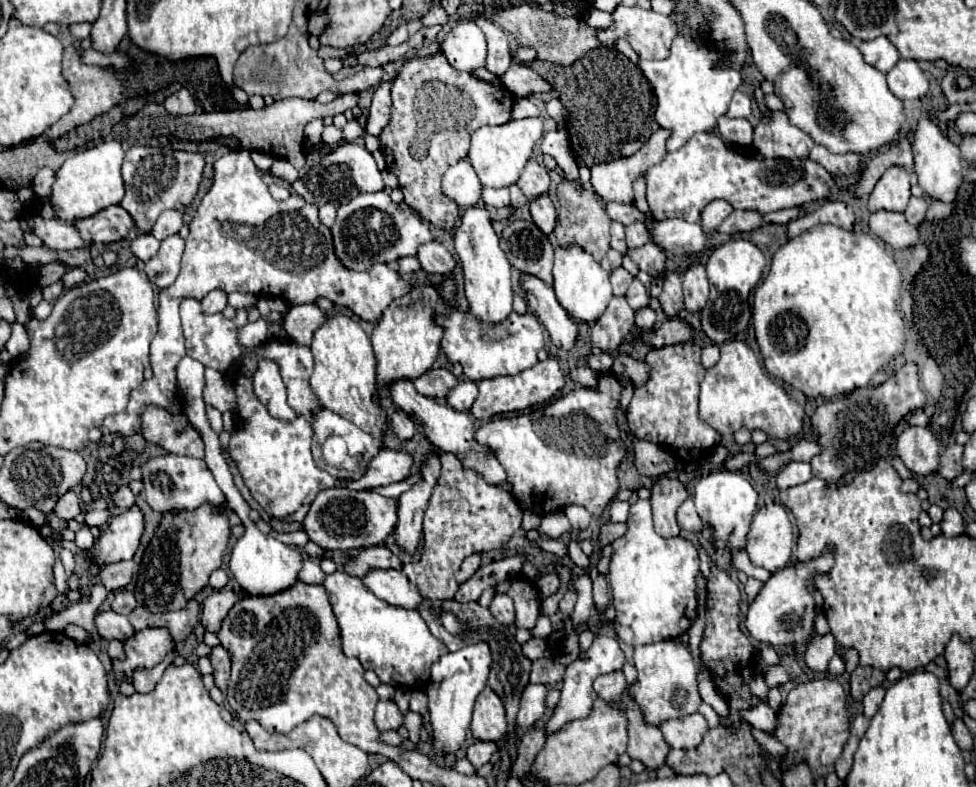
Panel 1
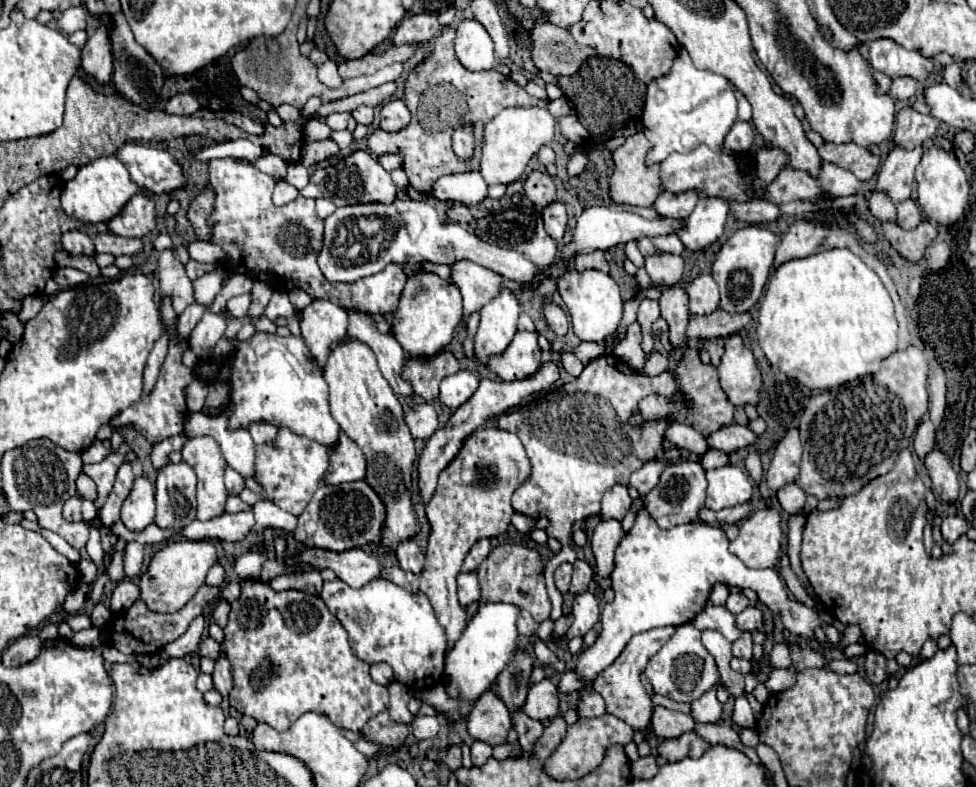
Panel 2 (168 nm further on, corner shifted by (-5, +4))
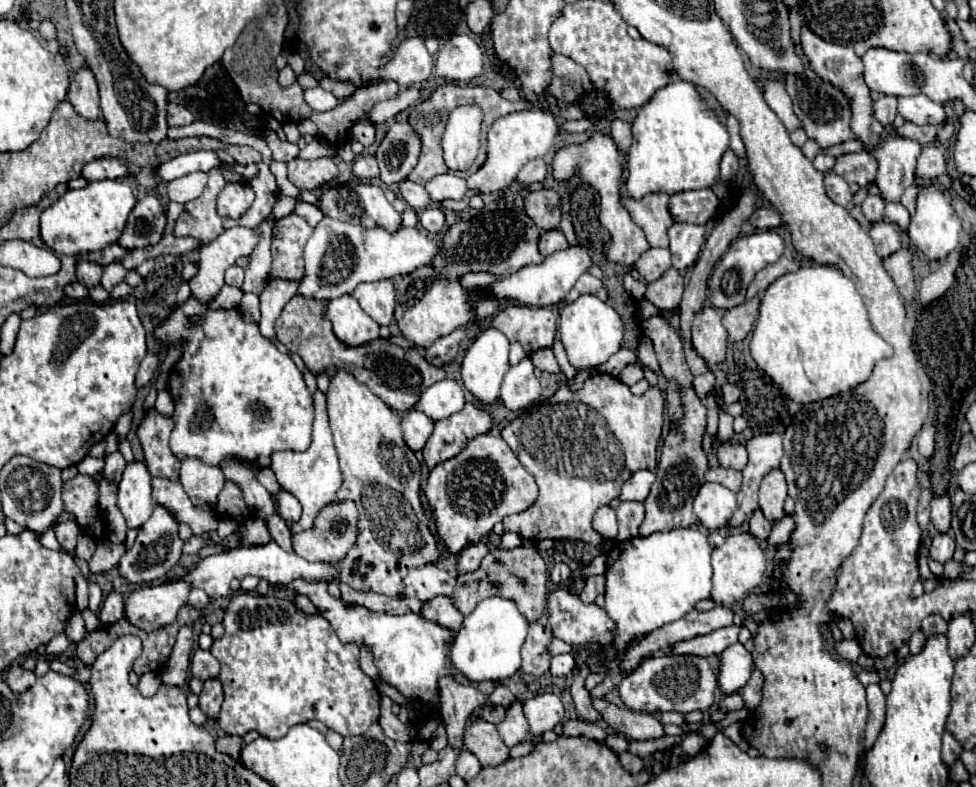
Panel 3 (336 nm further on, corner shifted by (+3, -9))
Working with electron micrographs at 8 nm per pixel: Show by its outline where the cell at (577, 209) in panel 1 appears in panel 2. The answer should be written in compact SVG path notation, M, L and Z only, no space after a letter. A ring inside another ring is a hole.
M594 251L590 255L580 255L574 261L574 269L582 271L582 269L598 269L602 273L608 273L608 261L604 259L602 251Z

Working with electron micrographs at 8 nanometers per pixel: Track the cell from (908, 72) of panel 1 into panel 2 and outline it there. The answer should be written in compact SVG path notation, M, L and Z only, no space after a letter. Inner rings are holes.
M898 77L892 81L890 95L898 101L910 101L916 93L916 81L912 77Z

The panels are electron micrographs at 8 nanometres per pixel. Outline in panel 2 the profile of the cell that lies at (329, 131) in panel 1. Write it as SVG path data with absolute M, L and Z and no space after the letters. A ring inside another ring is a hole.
M310 119L306 123L306 129L302 133L304 133L306 141L322 141L322 139L330 137L332 129L322 119Z

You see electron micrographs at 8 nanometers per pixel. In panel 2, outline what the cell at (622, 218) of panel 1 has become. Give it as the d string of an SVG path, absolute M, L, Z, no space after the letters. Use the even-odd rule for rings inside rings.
M688 189L686 193L662 193L656 203L654 209L662 215L662 217L676 217L676 219L684 219L694 211L694 205L702 199L702 193L698 193L696 189Z

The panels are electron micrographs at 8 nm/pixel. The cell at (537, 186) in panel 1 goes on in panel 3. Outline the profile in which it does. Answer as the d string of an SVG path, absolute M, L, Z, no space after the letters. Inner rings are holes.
M536 190L528 192L524 198L524 210L534 220L534 224L542 230L552 230L560 222L560 196L552 190Z

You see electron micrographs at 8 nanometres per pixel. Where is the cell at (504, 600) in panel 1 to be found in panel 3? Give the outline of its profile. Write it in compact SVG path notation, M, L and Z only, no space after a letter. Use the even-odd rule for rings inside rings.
M540 622L530 624L526 642L522 646L522 670L534 676L542 676L550 668L550 654L546 650L552 634Z

